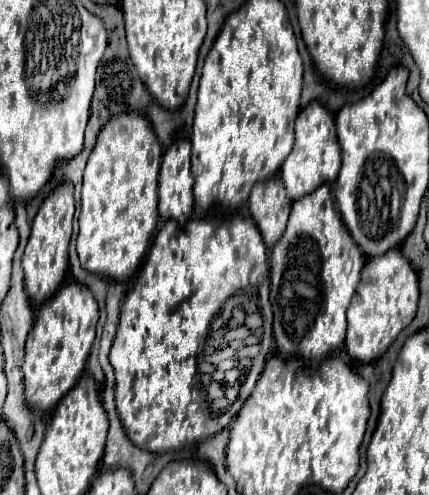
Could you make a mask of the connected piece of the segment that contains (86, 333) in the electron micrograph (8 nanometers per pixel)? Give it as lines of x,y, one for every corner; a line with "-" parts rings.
67,282
57,290
53,300
41,304
33,330
27,336
25,358
21,366
29,408
49,412
77,384
79,376
85,372
85,362
95,340
97,320
97,302
91,290
79,282

